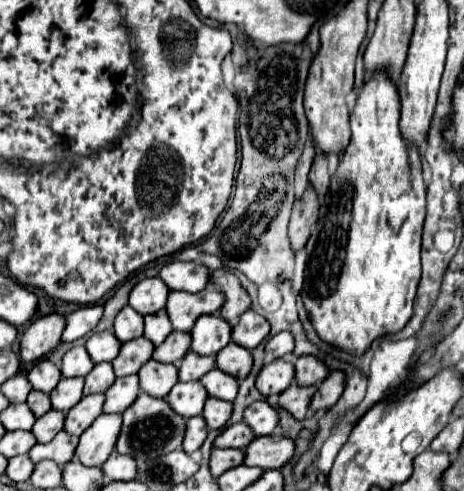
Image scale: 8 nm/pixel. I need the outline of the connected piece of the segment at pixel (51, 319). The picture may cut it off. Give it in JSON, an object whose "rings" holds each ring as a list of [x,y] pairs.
{"rings":[[[50,314],[36,318],[28,324],[20,338],[20,360],[22,362],[34,362],[46,356],[50,350],[54,350],[60,344],[64,316]]]}

